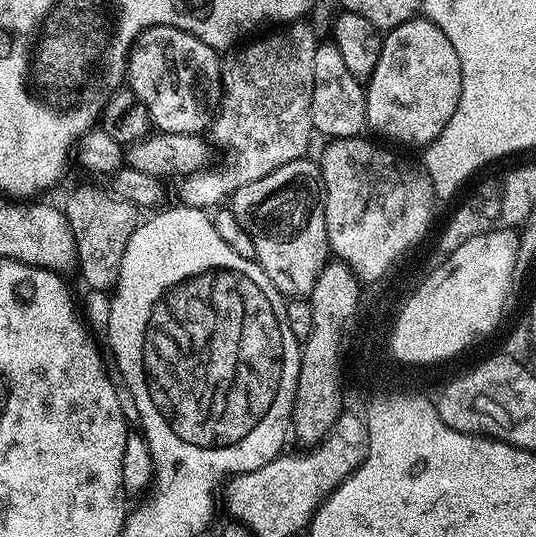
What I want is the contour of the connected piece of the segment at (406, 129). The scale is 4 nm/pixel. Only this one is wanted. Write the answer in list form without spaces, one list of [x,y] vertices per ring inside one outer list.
[[[417,16],[387,31],[378,63],[365,87],[369,131],[394,142],[427,147],[441,134],[460,98],[461,61],[440,28],[428,18]]]

